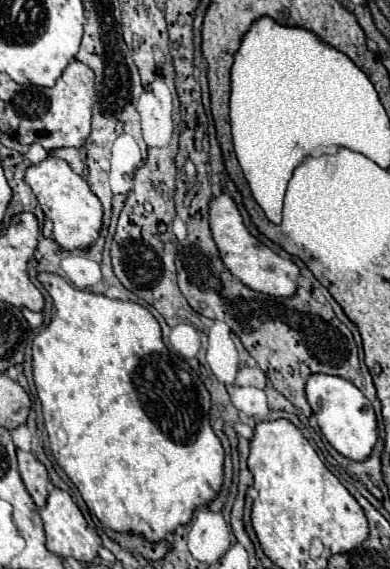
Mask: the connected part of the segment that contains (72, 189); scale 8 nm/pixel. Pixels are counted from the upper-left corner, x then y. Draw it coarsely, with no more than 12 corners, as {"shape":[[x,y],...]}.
{"shape":[[48,156],[26,184],[64,250],[88,248],[102,204],[66,160]]}

